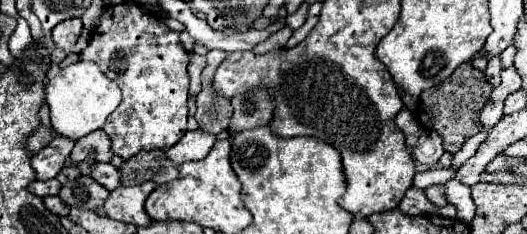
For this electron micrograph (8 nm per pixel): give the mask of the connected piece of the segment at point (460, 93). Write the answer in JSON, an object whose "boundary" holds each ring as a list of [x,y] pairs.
{"boundary":[[[469,62],[459,66],[445,82],[433,86],[421,94],[419,120],[427,130],[435,130],[443,138],[443,148],[451,154],[459,152],[463,142],[481,130],[479,112],[491,96],[491,86],[481,70],[475,70]]]}

